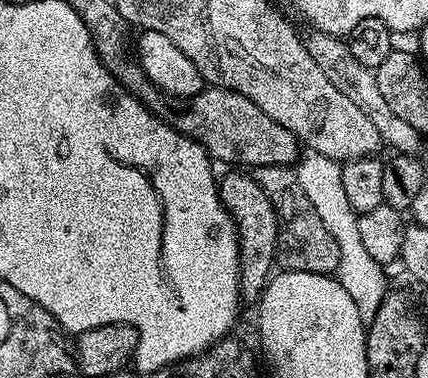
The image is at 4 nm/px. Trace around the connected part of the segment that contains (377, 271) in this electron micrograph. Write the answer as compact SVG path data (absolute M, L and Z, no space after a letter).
M311 151L305 152L299 158L295 166L298 179L302 183L302 191L306 191L306 199L310 199L310 204L314 211L322 219L322 224L330 235L334 235L334 243L338 243L338 267L335 271L336 280L346 287L346 292L350 294L350 299L358 307L358 315L366 323L374 319L380 304L390 292L388 277L385 266L380 265L369 253L362 243L362 238L358 231L358 214L354 207L350 207L350 198L346 195L346 190L342 188L341 162L331 161L326 155L318 155Z

